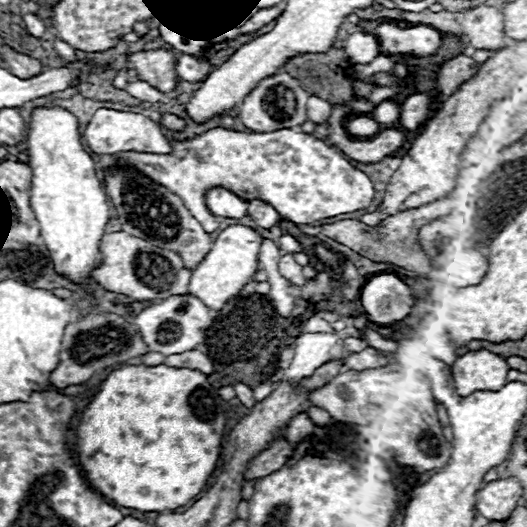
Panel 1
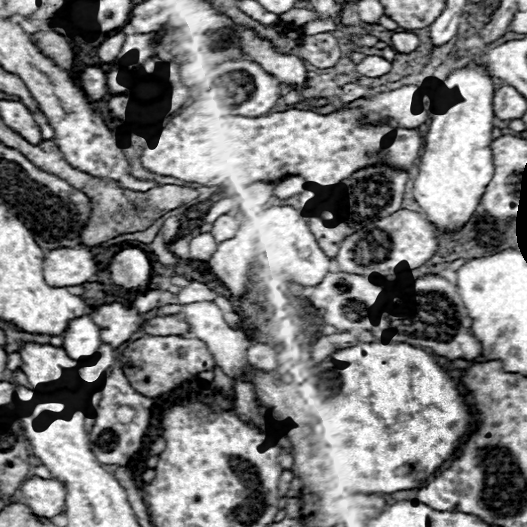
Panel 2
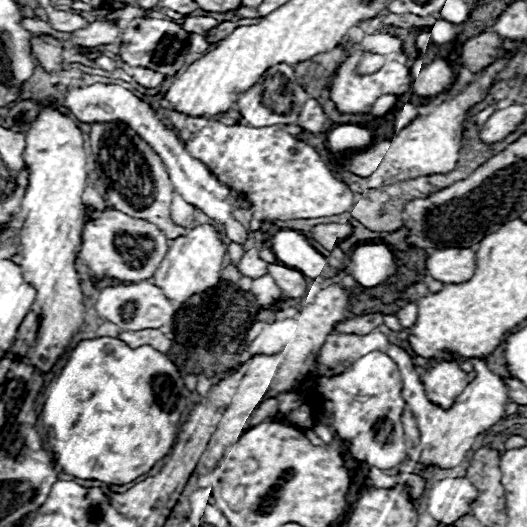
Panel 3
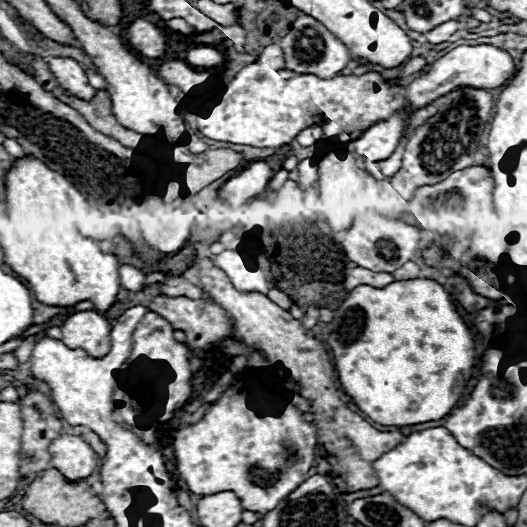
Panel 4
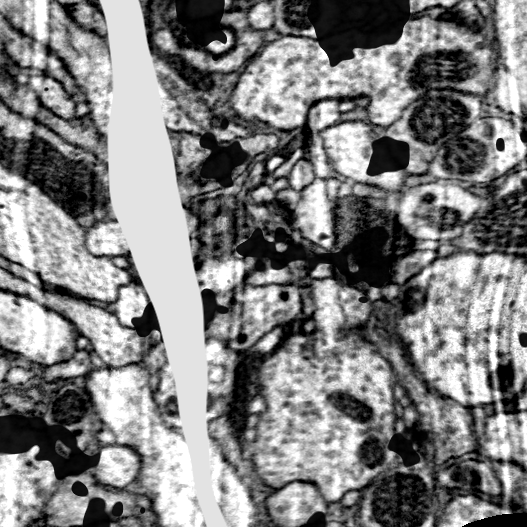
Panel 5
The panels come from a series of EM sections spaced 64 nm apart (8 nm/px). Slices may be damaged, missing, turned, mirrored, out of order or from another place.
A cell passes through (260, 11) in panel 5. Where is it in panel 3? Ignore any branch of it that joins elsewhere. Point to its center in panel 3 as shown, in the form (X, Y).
(312, 118)

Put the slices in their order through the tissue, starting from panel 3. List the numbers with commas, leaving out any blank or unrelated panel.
3, 4, 1, 2, 5

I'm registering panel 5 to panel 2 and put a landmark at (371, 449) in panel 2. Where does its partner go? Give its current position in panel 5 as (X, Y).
(458, 362)

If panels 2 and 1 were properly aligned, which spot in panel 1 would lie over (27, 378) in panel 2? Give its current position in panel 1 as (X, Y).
(505, 378)

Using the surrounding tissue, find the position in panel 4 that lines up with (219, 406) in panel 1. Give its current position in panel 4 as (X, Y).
(338, 325)

